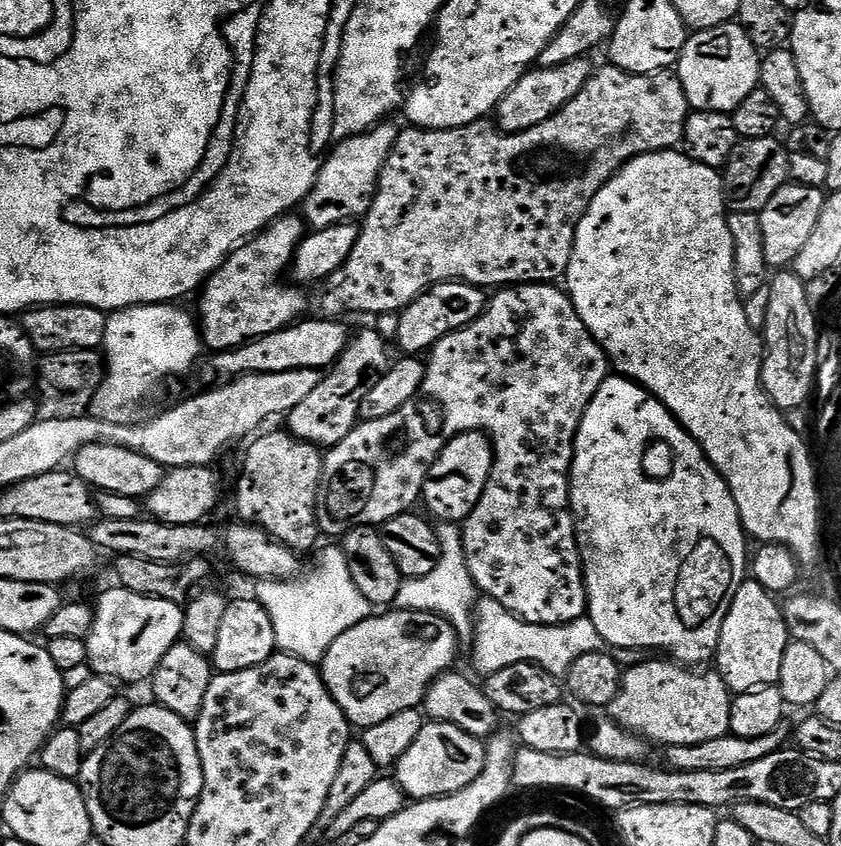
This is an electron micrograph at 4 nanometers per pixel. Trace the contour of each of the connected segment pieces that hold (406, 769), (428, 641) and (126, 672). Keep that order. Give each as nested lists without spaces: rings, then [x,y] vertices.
[[[428,722],[421,727],[418,738],[410,742],[410,750],[394,766],[394,779],[405,797],[433,800],[435,796],[449,796],[474,782],[484,769],[485,745],[466,730],[453,724]]]
[[[388,610],[385,616],[369,615],[367,620],[358,622],[346,634],[342,634],[330,646],[322,661],[324,684],[346,714],[349,725],[363,730],[386,722],[400,711],[419,709],[424,702],[424,695],[433,682],[449,671],[456,660],[458,637],[449,620],[435,616],[433,612],[406,612]]]
[[[113,586],[94,604],[92,629],[86,638],[87,667],[95,675],[106,676],[113,682],[125,680],[128,684],[136,684],[139,680],[147,681],[168,651],[181,643],[183,635],[184,608],[181,605]]]

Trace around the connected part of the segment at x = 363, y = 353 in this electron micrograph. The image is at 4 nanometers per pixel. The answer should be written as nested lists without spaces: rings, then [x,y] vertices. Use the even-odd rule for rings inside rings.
[[[376,330],[360,332],[351,337],[343,354],[336,359],[336,363],[321,375],[317,388],[305,400],[298,402],[294,410],[286,417],[287,431],[307,444],[315,444],[321,449],[333,448],[346,434],[356,429],[360,420],[360,403],[366,398],[366,390],[378,382],[388,372],[389,345]]]

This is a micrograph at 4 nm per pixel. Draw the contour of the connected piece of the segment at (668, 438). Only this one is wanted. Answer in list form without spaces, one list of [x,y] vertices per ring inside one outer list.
[[[619,374],[609,375],[602,382],[598,394],[590,402],[582,422],[578,426],[572,474],[568,486],[568,499],[572,514],[576,517],[576,544],[580,548],[580,563],[584,565],[584,586],[588,590],[588,611],[586,616],[608,646],[615,648],[632,648],[647,650],[657,648],[657,653],[667,654],[673,661],[685,666],[704,666],[716,655],[716,647],[722,634],[722,622],[734,602],[734,594],[744,585],[750,572],[749,537],[740,522],[738,506],[728,489],[728,483],[720,477],[715,466],[704,457],[704,452],[692,435],[683,428],[669,412],[665,404],[653,398],[645,388],[634,380]]]

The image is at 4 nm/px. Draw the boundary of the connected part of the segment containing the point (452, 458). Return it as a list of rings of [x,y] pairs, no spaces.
[[[470,431],[456,436],[431,464],[421,488],[422,504],[441,523],[463,523],[485,492],[493,467],[492,441],[484,432]]]

